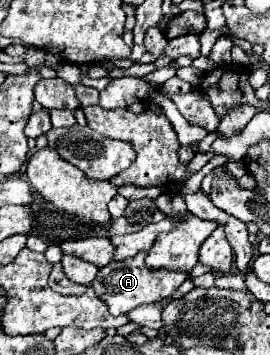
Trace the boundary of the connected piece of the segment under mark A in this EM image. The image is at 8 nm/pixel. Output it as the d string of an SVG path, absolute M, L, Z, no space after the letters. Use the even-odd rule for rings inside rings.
M138 253L134 257L128 257L126 261L112 261L106 267L98 271L98 277L94 279L94 293L98 293L98 299L102 299L112 315L124 315L130 309L146 303L162 303L164 299L170 299L172 293L190 277L188 273L172 273L172 271L152 271L144 265L146 253Z

